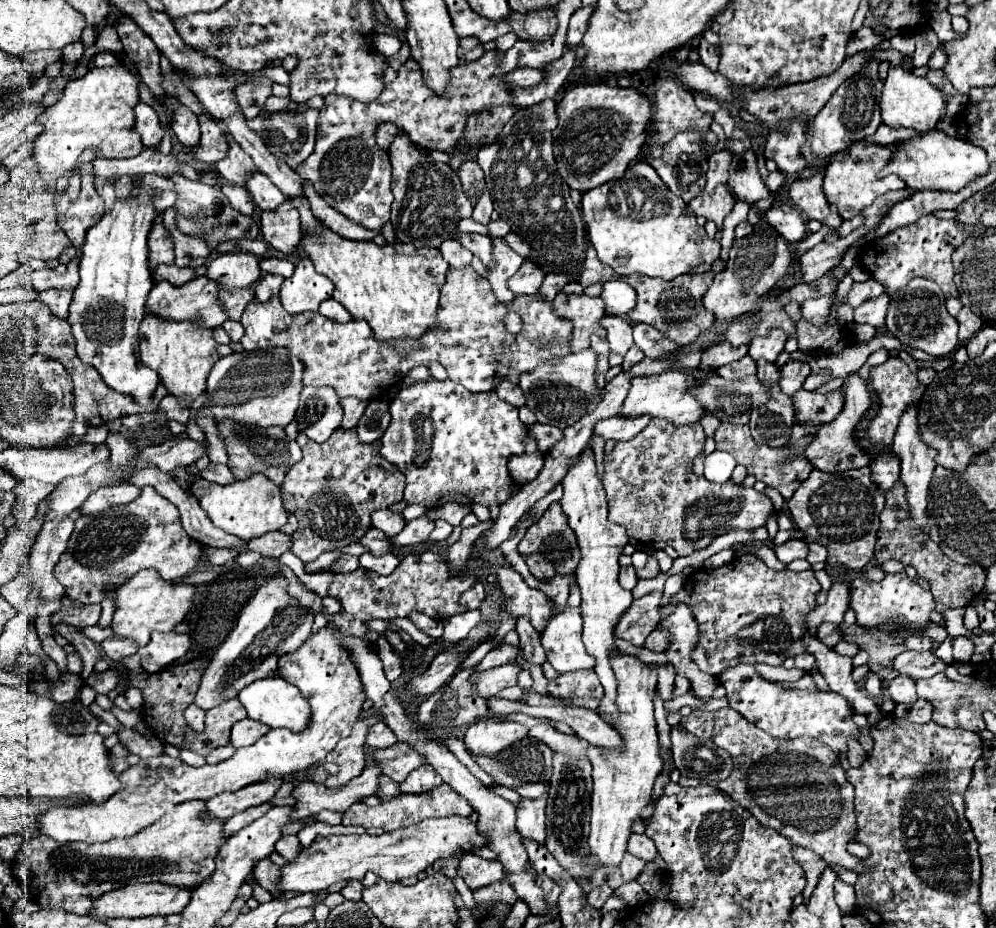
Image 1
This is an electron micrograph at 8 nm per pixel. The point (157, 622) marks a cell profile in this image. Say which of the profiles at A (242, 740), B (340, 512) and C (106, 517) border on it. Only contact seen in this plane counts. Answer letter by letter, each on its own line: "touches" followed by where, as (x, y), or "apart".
A: apart
B: apart
C: touches (142, 570)

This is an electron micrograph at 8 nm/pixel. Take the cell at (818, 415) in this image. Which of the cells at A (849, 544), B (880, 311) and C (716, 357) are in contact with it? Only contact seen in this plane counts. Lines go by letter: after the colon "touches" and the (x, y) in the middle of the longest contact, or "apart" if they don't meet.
A: apart
B: apart
C: apart

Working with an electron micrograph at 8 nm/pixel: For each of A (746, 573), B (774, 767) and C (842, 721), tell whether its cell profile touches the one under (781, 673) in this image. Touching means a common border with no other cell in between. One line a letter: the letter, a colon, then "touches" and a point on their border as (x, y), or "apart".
A: touches (769, 664)
B: apart
C: touches (763, 676)

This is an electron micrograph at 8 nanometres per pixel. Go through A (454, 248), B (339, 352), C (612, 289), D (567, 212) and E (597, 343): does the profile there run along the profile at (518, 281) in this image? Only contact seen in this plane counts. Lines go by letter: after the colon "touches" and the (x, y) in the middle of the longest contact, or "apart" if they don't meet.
A: apart
B: touches (525, 294)
C: apart
D: touches (537, 265)
E: apart

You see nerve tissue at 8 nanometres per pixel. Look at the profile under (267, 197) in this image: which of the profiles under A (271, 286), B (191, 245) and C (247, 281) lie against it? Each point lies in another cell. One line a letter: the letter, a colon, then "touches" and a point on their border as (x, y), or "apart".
A: apart
B: apart
C: apart

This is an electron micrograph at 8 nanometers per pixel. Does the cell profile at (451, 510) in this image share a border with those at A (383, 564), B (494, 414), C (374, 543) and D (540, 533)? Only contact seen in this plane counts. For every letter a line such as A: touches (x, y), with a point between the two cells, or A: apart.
A: apart
B: touches (450, 502)
C: apart
D: apart

